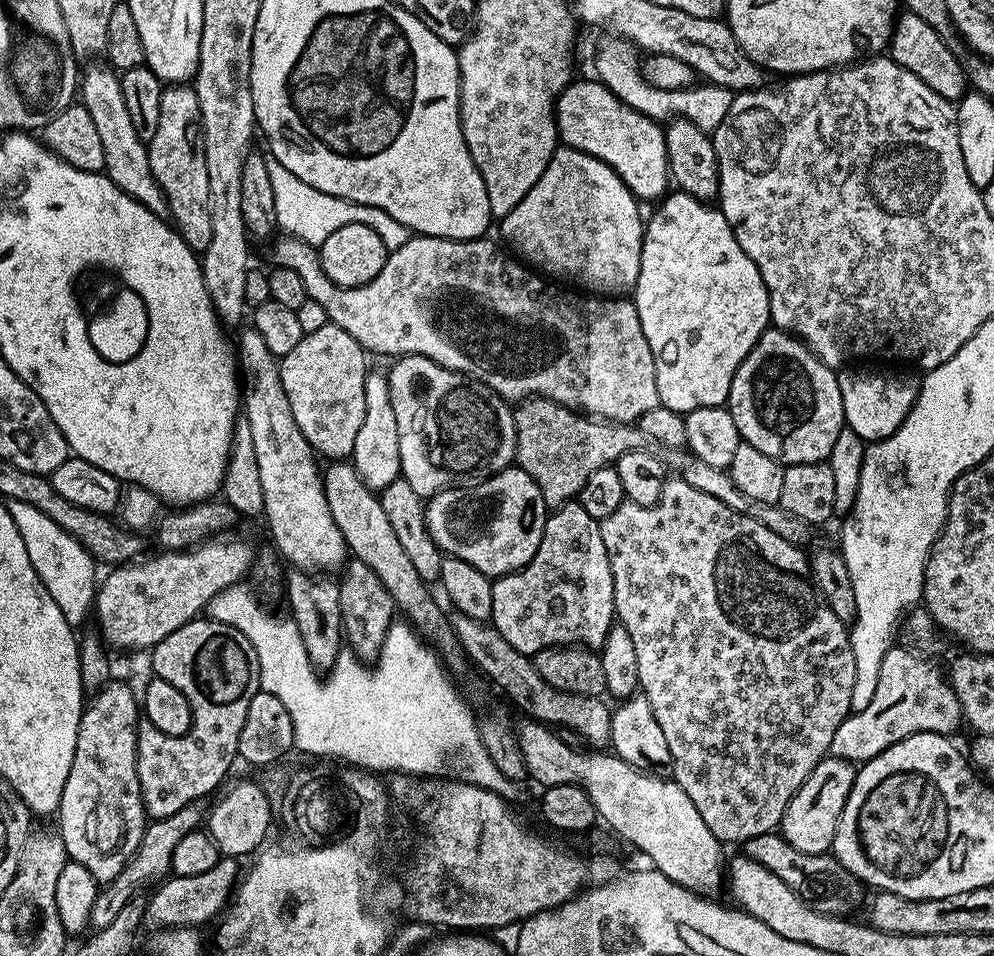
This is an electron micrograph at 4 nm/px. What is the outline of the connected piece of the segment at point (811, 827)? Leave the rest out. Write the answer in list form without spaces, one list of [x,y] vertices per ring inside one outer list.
[[[831,754],[820,760],[818,766],[814,766],[810,778],[806,778],[798,794],[790,798],[790,806],[786,806],[780,819],[779,831],[784,840],[794,846],[794,850],[802,850],[802,854],[823,856],[831,849],[838,818],[842,818],[842,810],[846,806],[846,798],[850,798],[857,771],[857,765],[853,761]]]

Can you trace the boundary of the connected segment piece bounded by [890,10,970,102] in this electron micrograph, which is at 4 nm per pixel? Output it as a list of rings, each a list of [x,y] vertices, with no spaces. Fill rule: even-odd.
[[[907,10],[901,11],[897,15],[892,26],[892,39],[890,41],[890,58],[898,66],[910,70],[914,78],[926,82],[934,94],[953,102],[963,99],[970,88],[970,81],[966,75],[965,65],[961,57],[948,49],[947,40],[937,34],[918,14]]]

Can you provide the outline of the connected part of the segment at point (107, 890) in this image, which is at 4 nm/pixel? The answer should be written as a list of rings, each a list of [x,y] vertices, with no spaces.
[[[188,804],[182,810],[178,810],[178,814],[170,814],[170,818],[152,820],[145,827],[138,850],[132,855],[122,874],[118,874],[118,878],[107,881],[97,891],[94,906],[90,910],[90,924],[93,929],[110,926],[110,922],[114,922],[115,916],[125,908],[126,902],[130,902],[130,898],[141,895],[147,884],[155,885],[172,872],[171,859],[174,858],[174,850],[178,842],[201,827],[202,812],[198,809],[196,804]]]

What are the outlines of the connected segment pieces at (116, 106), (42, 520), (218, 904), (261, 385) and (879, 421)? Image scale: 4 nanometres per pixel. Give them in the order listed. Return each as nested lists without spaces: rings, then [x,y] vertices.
[[[92,62],[88,69],[83,69],[78,80],[78,96],[86,110],[90,110],[90,118],[94,122],[94,127],[98,130],[98,135],[102,142],[102,151],[106,154],[104,172],[109,180],[114,182],[114,186],[121,188],[127,196],[135,198],[139,204],[146,206],[156,216],[164,216],[168,211],[168,203],[150,170],[150,158],[148,157],[148,146],[145,140],[138,138],[138,133],[134,130],[134,122],[130,122],[130,114],[126,107],[126,97],[122,94],[120,76],[117,69],[104,62]]]
[[[17,500],[7,501],[7,506],[10,518],[14,518],[14,526],[18,526],[18,534],[22,534],[22,542],[26,542],[26,554],[30,554],[34,570],[38,578],[42,578],[42,586],[46,586],[46,594],[54,598],[68,625],[73,630],[79,629],[79,624],[94,608],[98,587],[97,561],[69,532],[62,530],[58,522],[42,514],[42,510]]]
[[[221,858],[204,874],[196,874],[193,877],[169,875],[155,889],[157,892],[148,896],[147,923],[160,924],[156,926],[171,930],[173,928],[196,928],[206,923],[207,920],[215,921],[228,907],[230,897],[238,883],[236,864],[235,859]]]
[[[245,328],[240,348],[238,344],[238,372],[242,377],[242,412],[250,422],[250,442],[254,442],[262,481],[263,519],[268,519],[272,540],[293,569],[309,574],[335,573],[343,569],[349,550],[326,502],[322,468],[316,465],[317,453],[298,430],[298,422],[294,422],[286,389],[282,387],[280,360],[266,350],[266,341],[256,328]]]
[[[844,370],[839,373],[840,389],[842,390],[842,406],[844,407],[844,423],[850,429],[854,430],[854,434],[858,434],[861,440],[871,442],[874,440],[885,440],[890,434],[894,434],[894,430],[898,430],[898,426],[902,426],[902,422],[910,414],[910,410],[916,404],[916,399],[920,393],[920,380],[912,377],[913,373],[908,370],[900,370],[904,372],[848,372]]]

